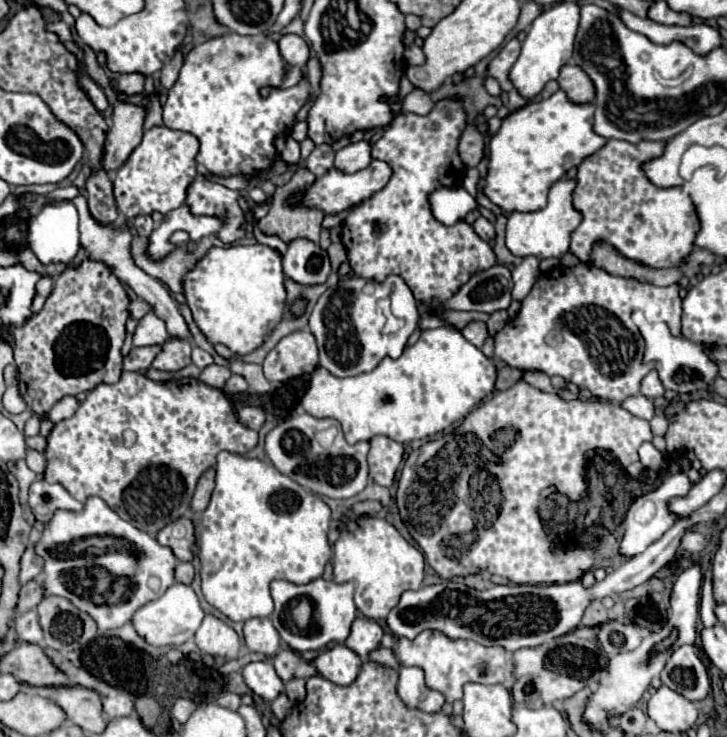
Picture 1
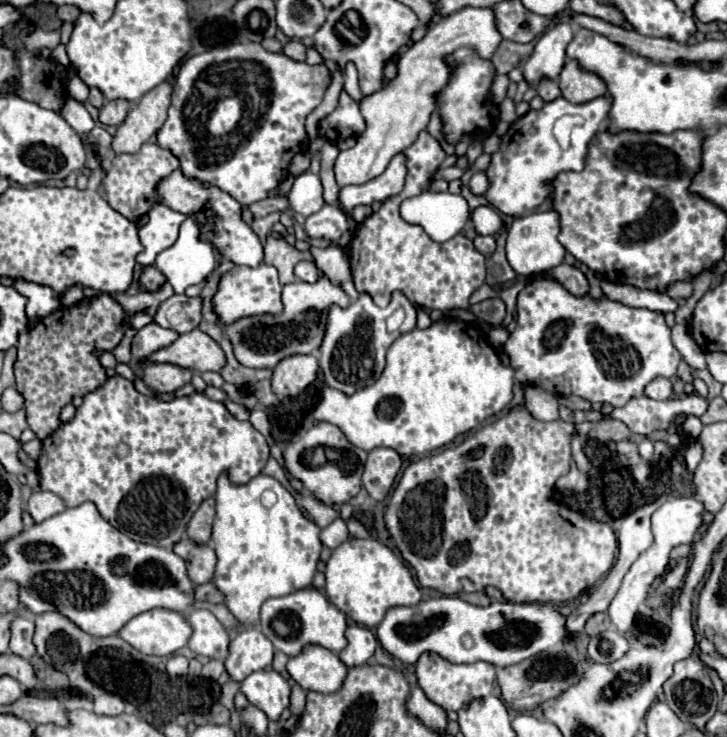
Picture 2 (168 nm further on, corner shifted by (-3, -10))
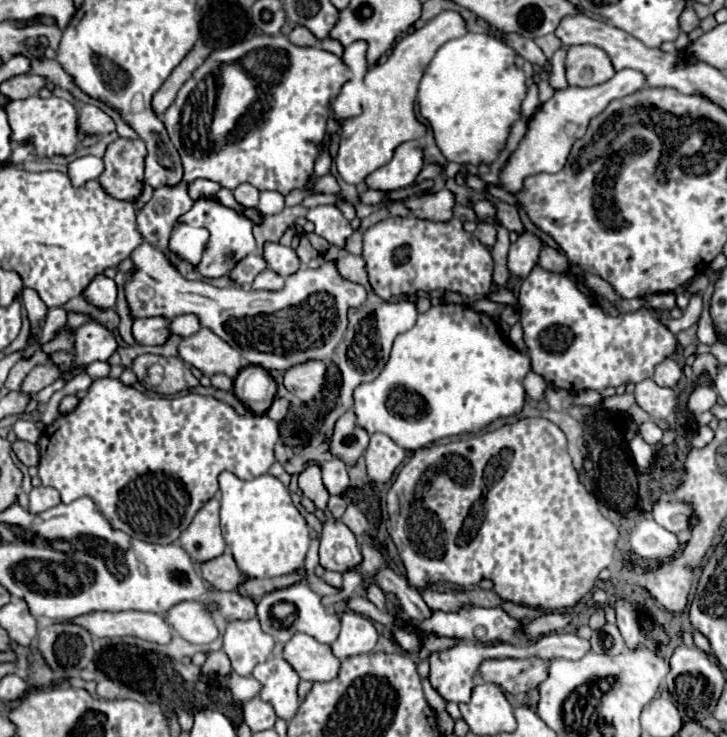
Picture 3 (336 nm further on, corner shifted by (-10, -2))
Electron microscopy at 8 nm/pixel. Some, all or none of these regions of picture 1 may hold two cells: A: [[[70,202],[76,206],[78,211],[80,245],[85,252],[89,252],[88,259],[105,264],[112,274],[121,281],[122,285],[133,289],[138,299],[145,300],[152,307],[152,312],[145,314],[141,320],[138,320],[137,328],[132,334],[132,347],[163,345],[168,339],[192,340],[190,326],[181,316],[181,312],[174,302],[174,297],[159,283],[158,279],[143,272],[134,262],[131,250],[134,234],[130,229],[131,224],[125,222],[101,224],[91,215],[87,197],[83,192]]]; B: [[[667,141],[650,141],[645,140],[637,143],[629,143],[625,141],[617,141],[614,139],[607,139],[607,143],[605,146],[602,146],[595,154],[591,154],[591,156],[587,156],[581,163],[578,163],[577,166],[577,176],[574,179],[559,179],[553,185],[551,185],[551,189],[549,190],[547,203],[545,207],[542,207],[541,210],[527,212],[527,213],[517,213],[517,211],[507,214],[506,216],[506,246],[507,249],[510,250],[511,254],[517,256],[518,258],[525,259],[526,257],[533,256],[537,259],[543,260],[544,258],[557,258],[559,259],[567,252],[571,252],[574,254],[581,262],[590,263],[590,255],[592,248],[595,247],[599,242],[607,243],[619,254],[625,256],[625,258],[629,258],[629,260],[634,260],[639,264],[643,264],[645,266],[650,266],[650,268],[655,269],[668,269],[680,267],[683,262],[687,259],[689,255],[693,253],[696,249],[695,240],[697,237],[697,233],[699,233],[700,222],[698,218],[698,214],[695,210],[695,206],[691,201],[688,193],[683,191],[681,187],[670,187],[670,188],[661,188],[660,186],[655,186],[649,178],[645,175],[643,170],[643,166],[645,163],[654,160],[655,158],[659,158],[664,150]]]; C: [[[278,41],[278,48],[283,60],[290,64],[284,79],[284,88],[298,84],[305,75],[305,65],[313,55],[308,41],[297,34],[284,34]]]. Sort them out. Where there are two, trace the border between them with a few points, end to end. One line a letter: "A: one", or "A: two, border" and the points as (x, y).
A: two, border (152, 311), (164, 322), (166, 332), (170, 338)
B: two, border (574, 178), (571, 203), (581, 219), (570, 233), (569, 250)
C: one

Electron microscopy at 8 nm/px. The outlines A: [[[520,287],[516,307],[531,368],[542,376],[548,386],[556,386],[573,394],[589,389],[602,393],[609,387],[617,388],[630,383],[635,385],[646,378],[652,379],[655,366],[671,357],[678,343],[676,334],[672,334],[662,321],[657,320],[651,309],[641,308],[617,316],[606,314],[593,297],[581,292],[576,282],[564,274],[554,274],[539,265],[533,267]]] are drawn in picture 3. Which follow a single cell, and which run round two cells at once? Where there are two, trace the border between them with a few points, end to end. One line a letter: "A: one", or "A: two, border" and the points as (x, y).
A: one

